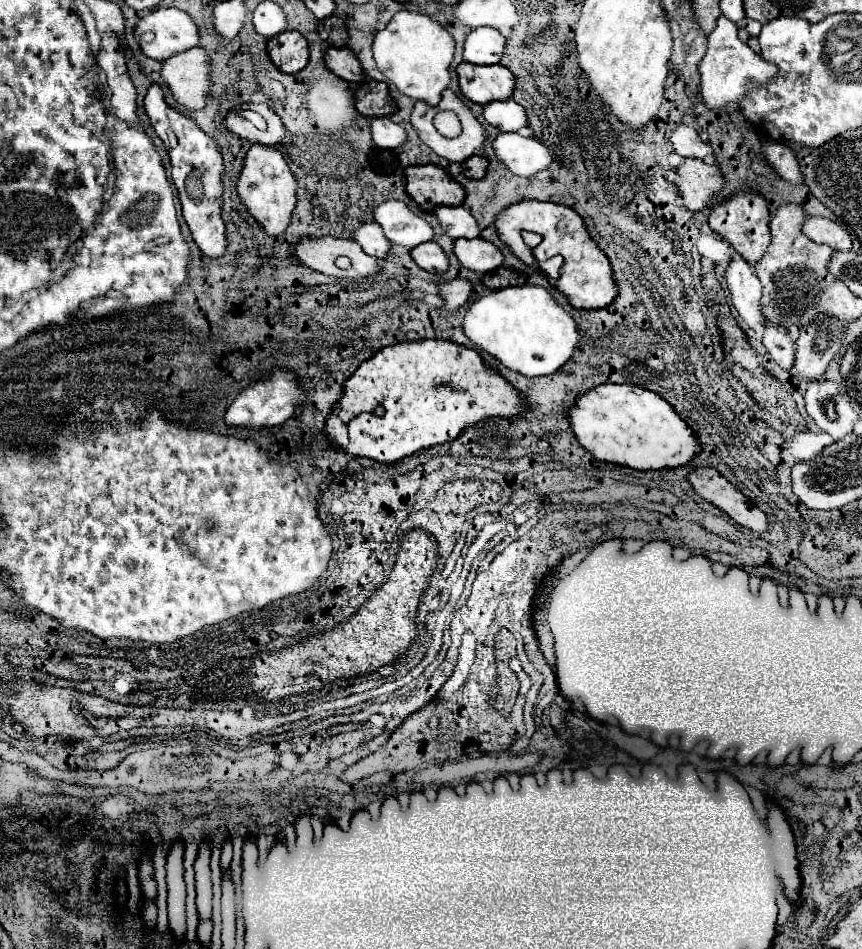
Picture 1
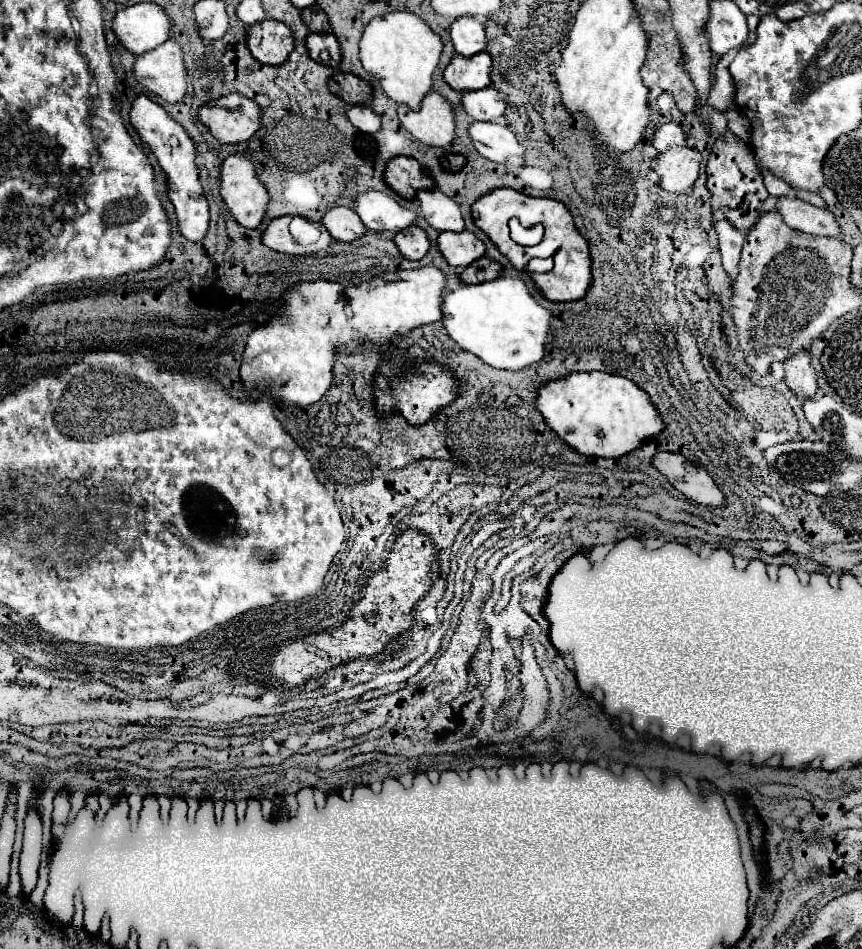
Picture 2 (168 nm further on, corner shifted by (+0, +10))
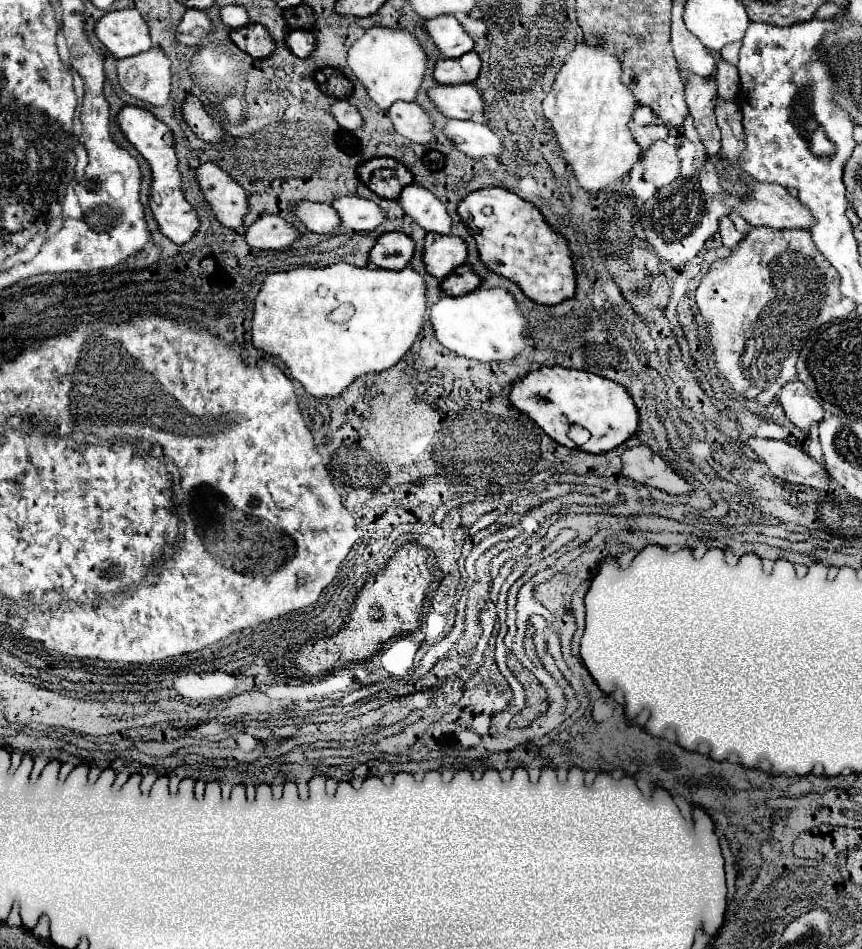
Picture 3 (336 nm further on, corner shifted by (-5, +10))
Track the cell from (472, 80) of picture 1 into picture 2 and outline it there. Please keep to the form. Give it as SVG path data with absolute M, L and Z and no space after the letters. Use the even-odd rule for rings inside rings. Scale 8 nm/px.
M486 51L476 53L472 57L454 55L444 71L444 79L450 87L458 91L476 91L490 87L492 83L490 71L492 71L492 57Z

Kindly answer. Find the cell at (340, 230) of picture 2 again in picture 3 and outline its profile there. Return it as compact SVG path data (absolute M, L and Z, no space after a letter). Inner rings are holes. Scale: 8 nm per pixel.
M293 201L289 205L289 209L305 225L305 229L313 231L313 233L331 235L341 225L337 211L331 209L331 205L325 205L325 203Z

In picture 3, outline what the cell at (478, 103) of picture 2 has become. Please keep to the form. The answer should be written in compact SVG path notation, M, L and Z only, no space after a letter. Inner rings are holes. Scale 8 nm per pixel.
M471 83L435 85L427 91L427 97L449 119L483 121L485 103L481 99L481 93Z

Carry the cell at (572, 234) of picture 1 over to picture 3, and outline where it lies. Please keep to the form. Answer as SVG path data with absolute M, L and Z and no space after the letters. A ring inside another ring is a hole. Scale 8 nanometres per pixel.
M489 187L469 193L459 203L457 213L461 217L471 215L471 221L481 231L475 235L481 263L489 271L519 285L531 301L557 305L575 295L575 271L567 241L551 231L535 205L523 201L507 189Z

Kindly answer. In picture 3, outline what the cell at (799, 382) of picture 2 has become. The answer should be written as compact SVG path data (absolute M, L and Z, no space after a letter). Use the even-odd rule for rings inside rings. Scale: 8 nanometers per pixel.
M799 381L787 383L781 389L779 403L787 419L805 435L809 435L813 425L817 425L823 419L823 407L807 393L807 387Z

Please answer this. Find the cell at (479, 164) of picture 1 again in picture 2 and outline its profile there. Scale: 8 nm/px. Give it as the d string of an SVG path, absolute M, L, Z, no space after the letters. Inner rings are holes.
M456 153L445 154L440 161L442 161L442 167L453 172L457 172L458 169L462 169L462 165L466 165L466 157Z

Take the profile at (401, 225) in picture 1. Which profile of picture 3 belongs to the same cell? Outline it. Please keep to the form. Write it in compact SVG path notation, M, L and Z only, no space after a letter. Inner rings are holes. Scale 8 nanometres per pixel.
M337 197L331 207L339 213L341 225L353 231L373 231L385 221L385 215L381 209L367 199L361 197Z

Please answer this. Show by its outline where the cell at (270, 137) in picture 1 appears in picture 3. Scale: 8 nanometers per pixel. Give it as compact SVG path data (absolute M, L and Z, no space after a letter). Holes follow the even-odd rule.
M187 95L183 105L181 105L181 115L183 121L189 125L189 129L203 141L209 143L219 143L223 139L223 129L219 127L219 123L209 117L205 113L205 107L201 105L201 101L193 95Z

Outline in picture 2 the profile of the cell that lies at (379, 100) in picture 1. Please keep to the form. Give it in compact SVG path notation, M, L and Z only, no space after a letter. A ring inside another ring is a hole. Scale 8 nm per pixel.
M342 71L330 79L330 89L350 105L364 105L372 97L372 85L368 81Z

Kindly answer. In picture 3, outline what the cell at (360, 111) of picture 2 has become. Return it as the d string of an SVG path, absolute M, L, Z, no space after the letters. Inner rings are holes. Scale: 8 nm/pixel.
M335 99L331 105L331 115L347 131L355 131L363 125L361 115L357 113L357 109L347 99Z

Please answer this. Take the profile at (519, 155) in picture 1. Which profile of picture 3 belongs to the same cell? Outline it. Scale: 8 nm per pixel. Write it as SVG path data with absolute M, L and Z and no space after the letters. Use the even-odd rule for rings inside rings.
M449 119L443 127L445 137L467 157L481 159L485 155L499 155L503 145L499 137L485 123Z

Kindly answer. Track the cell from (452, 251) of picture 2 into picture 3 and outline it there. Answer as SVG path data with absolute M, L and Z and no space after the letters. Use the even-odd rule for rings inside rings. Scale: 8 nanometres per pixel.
M427 233L423 245L423 263L429 275L443 279L455 267L463 265L467 259L467 247L463 239L455 235Z

